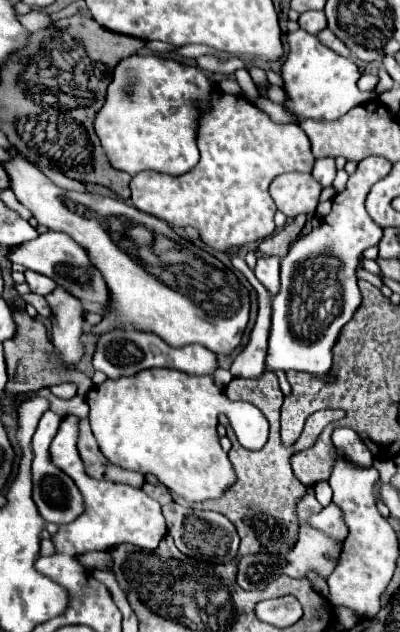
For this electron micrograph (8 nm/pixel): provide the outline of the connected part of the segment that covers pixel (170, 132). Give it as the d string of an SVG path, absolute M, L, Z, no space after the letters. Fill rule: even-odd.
M134 55L120 61L114 69L114 79L108 85L106 103L94 119L96 133L102 141L102 147L108 153L112 167L126 171L128 175L136 175L146 169L166 175L188 173L200 159L200 151L196 147L196 117L198 117L196 103L208 99L214 91L216 91L214 83L198 67L188 67L172 59L160 59L154 55L148 57Z

